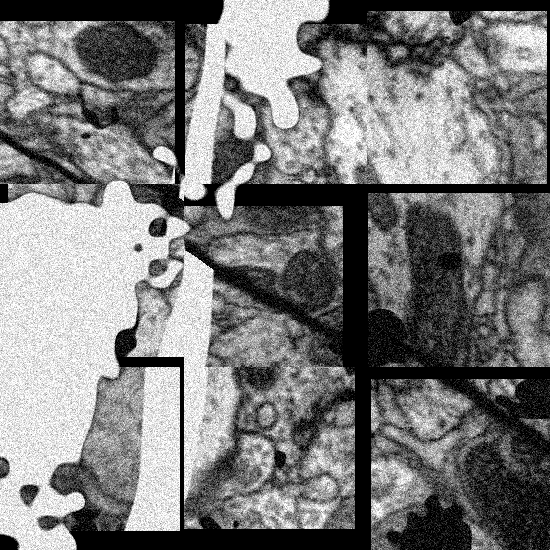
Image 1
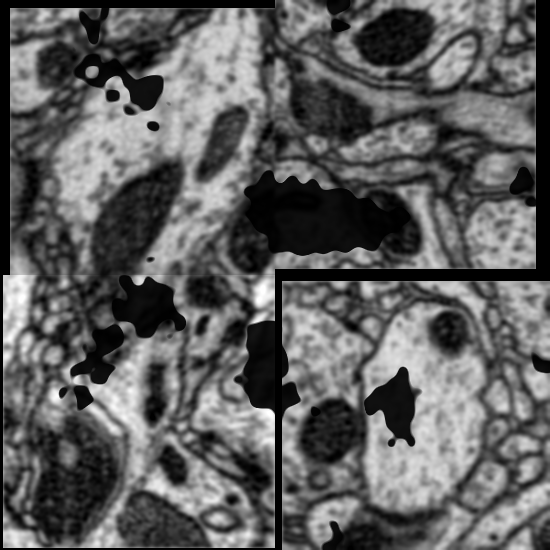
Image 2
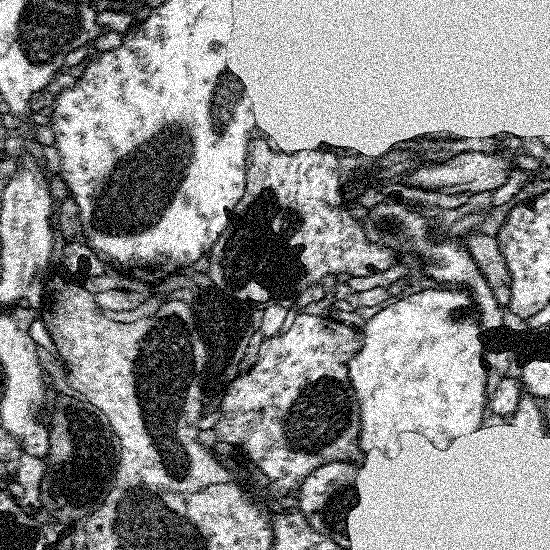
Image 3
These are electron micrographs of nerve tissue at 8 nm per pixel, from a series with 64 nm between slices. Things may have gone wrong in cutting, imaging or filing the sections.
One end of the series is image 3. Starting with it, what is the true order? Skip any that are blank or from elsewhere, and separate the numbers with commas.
3, 2, 1

